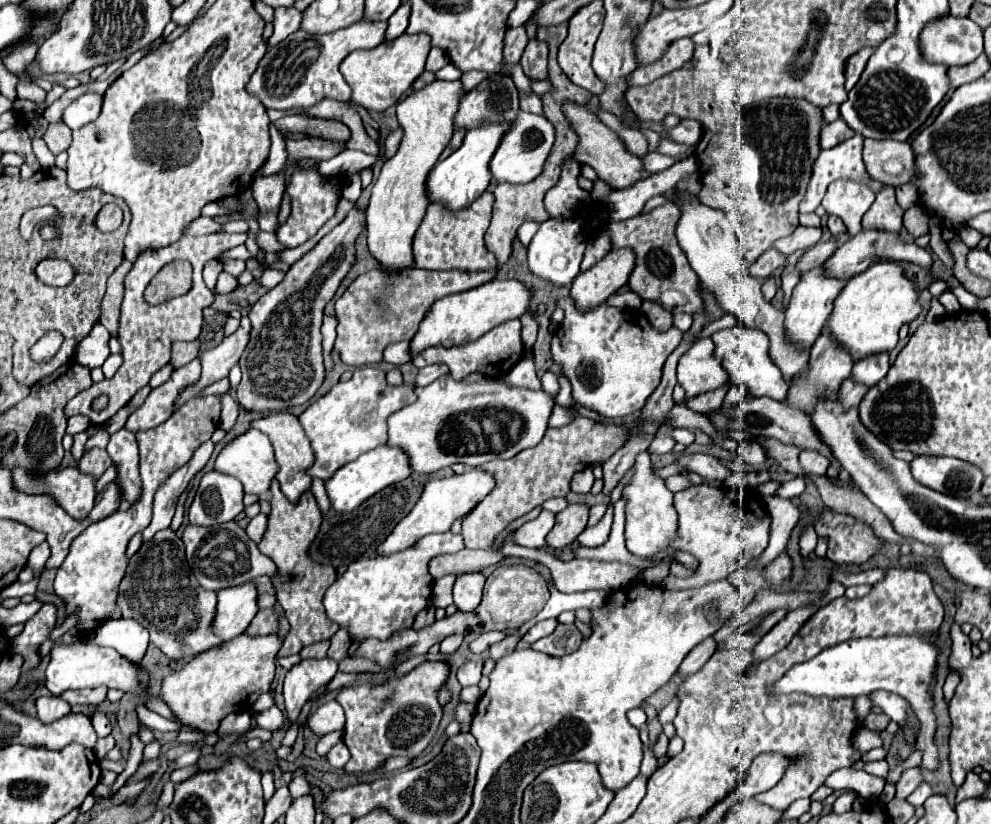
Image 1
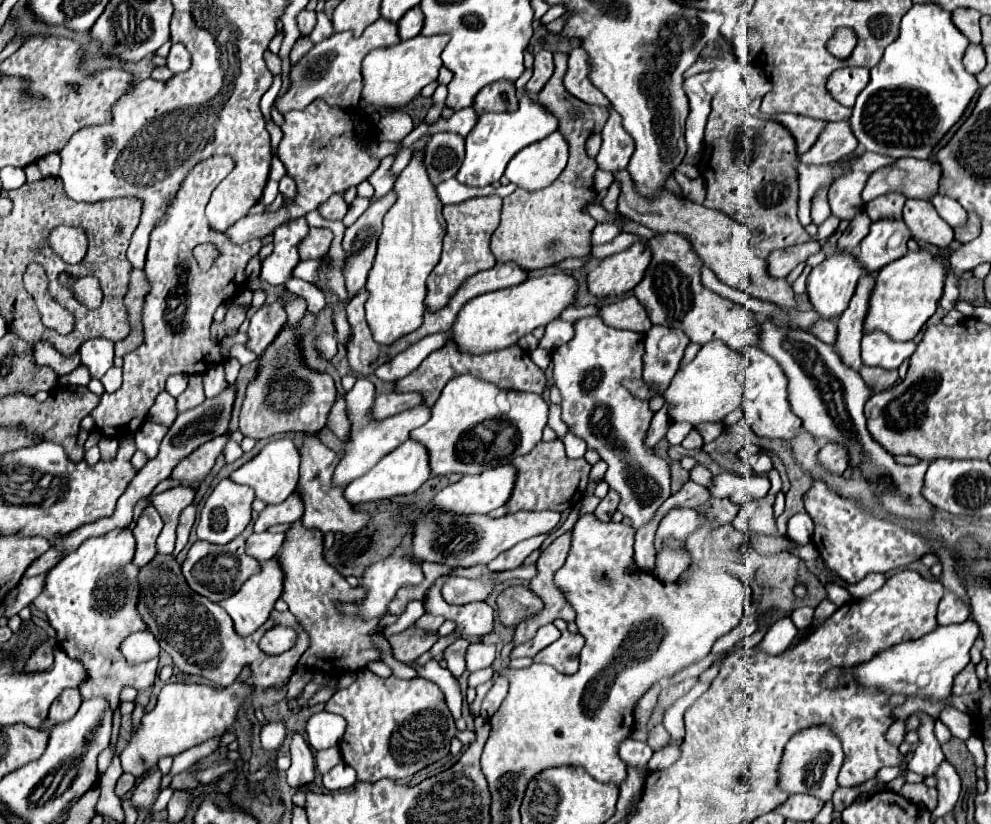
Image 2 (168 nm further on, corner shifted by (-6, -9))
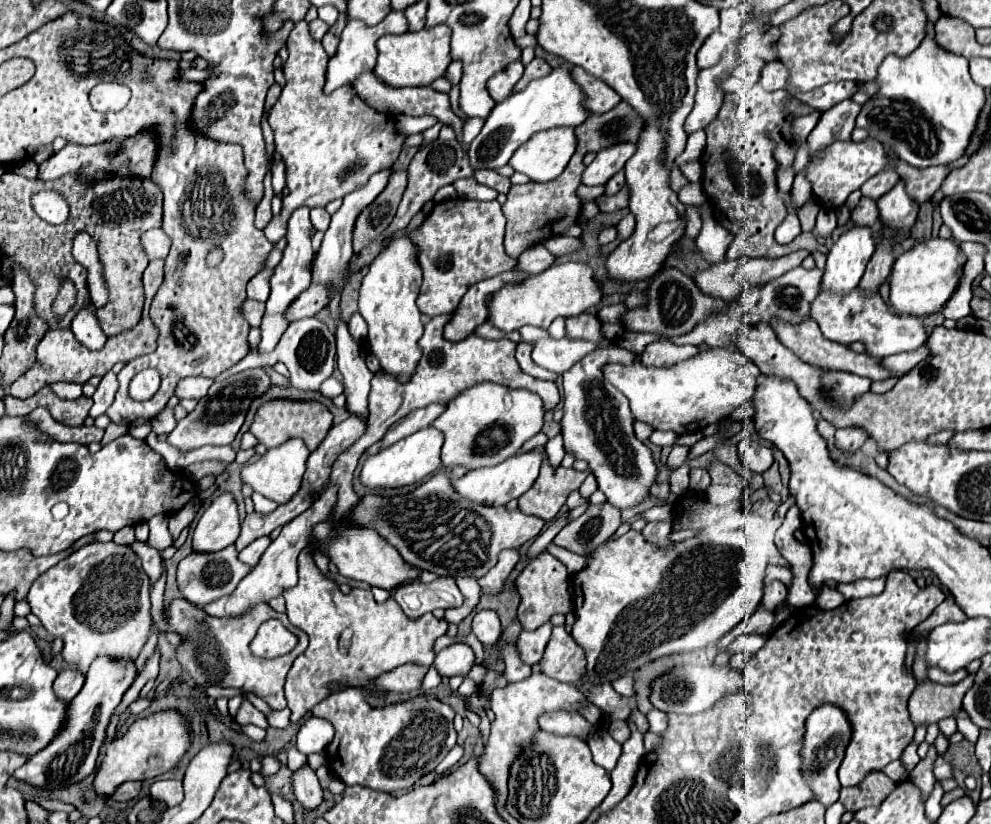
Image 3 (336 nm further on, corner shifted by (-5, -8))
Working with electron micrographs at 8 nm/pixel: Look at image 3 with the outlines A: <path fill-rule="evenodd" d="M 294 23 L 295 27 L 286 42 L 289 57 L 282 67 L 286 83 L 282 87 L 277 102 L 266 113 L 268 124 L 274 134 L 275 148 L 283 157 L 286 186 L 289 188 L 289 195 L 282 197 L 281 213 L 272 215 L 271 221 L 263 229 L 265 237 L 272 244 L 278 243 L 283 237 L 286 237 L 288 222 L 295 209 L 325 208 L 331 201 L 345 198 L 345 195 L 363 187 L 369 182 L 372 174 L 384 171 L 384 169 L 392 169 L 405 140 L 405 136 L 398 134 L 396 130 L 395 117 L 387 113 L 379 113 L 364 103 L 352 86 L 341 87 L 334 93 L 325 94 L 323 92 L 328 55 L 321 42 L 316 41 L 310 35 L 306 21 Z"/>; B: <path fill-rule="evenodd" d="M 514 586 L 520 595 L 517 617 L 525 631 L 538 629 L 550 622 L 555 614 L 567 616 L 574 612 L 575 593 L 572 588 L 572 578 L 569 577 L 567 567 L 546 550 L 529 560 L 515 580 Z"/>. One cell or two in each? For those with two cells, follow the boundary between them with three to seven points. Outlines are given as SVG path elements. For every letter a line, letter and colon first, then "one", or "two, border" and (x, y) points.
A: one
B: one

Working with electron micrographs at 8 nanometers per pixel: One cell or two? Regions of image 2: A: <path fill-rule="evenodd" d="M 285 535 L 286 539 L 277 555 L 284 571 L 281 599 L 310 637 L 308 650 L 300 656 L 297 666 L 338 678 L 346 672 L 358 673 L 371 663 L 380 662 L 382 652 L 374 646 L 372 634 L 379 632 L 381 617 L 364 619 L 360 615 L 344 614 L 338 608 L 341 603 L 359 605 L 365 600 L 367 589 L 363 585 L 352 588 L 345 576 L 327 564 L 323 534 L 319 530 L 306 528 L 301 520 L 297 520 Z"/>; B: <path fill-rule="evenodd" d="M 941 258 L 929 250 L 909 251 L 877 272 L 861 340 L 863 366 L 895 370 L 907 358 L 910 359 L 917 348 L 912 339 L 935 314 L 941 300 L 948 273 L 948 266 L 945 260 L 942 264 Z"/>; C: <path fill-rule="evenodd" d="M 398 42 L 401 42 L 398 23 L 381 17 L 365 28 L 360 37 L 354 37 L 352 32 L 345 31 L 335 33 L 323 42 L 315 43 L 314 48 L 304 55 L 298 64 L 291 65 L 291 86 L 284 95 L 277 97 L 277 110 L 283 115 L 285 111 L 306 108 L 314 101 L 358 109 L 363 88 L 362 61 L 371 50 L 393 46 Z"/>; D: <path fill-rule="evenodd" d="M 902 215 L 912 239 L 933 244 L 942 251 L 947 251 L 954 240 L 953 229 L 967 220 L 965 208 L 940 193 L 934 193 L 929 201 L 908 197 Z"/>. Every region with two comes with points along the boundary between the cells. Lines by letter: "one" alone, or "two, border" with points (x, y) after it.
A: one
B: two, border (865, 333), (873, 329), (880, 329), (898, 341), (911, 340)
C: one
D: two, border (929, 201), (938, 215), (952, 229)

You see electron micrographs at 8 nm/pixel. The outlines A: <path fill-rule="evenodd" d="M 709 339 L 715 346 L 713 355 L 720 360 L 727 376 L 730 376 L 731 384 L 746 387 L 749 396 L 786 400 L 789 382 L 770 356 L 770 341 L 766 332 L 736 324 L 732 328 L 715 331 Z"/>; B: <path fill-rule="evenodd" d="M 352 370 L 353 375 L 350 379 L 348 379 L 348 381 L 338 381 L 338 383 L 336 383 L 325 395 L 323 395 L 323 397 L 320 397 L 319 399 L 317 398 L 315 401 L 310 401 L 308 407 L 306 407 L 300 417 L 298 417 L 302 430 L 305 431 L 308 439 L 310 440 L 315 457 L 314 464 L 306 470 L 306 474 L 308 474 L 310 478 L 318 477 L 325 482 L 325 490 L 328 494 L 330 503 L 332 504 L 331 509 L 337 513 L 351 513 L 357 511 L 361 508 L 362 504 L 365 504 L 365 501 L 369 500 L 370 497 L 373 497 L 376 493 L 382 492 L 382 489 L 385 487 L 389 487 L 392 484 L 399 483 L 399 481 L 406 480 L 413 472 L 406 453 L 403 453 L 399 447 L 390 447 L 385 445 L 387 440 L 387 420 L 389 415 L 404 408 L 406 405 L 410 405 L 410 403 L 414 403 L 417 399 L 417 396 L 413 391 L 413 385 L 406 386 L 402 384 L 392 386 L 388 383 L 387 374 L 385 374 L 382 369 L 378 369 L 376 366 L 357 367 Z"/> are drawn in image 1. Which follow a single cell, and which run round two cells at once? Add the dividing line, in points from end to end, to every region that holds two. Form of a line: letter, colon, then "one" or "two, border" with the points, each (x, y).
A: one
B: two, border (384, 444), (362, 452), (346, 462), (325, 482)

